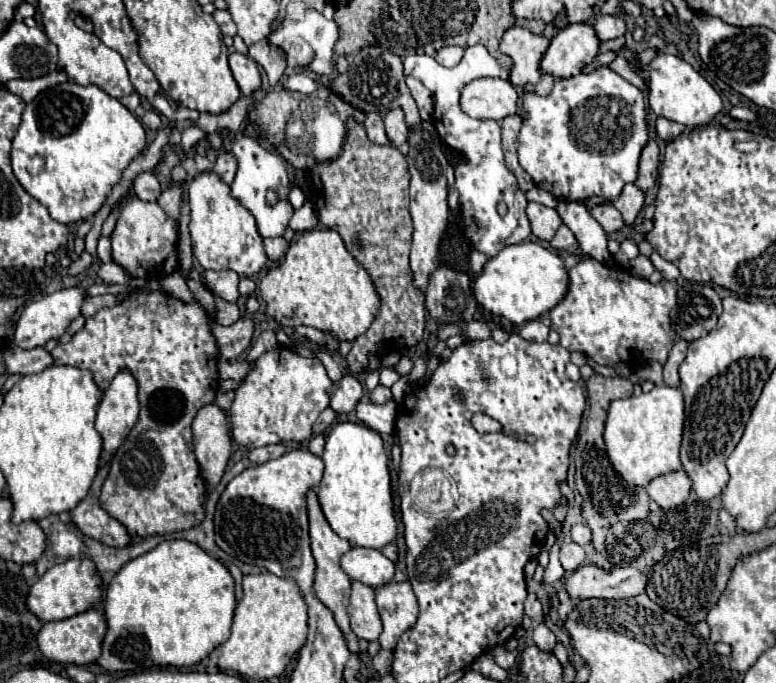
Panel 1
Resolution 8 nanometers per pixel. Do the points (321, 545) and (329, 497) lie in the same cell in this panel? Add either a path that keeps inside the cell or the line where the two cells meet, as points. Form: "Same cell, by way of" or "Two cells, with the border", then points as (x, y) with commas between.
Two cells, with the border (314, 489), (320, 507), (324, 512), (324, 517), (330, 524), (332, 531), (342, 539), (347, 539), (351, 546)

